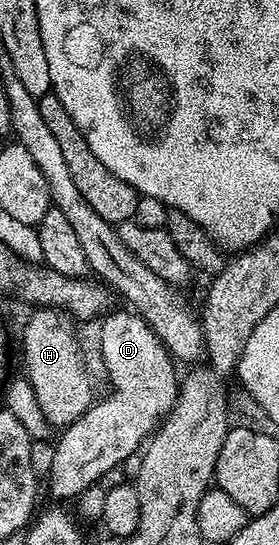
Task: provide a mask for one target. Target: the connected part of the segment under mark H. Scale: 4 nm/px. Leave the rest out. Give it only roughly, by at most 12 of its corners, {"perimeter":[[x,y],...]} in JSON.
{"perimeter":[[31,310],[24,369],[49,426],[94,404],[71,313]]}

